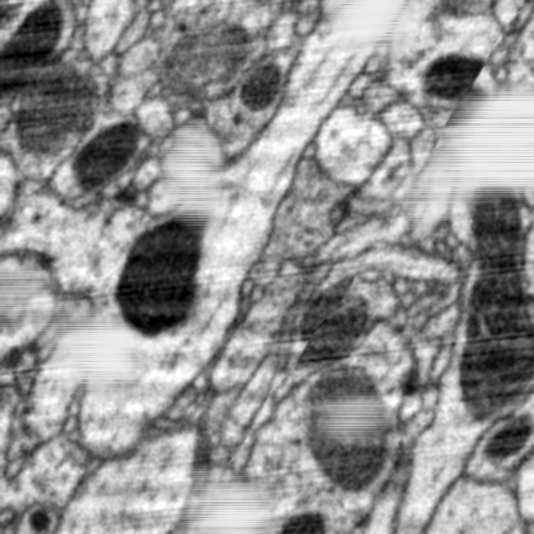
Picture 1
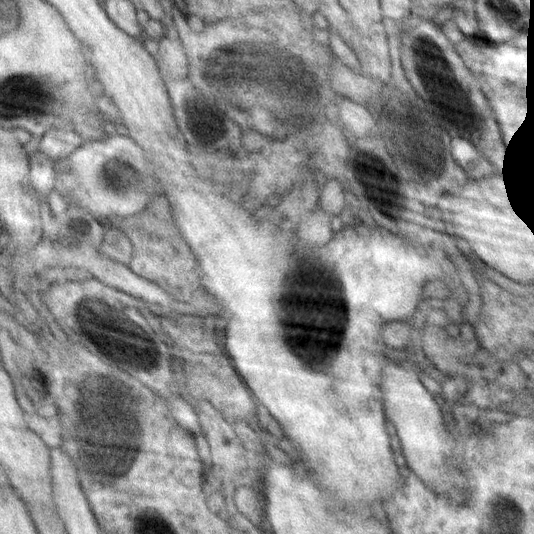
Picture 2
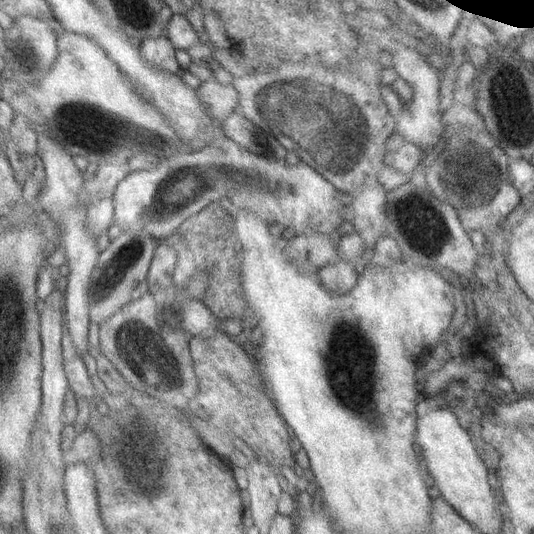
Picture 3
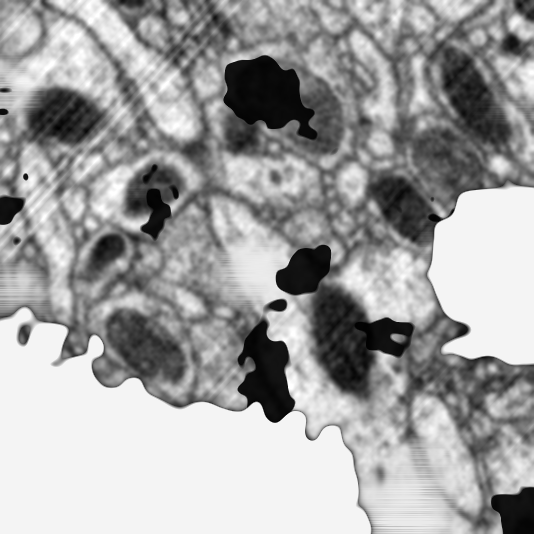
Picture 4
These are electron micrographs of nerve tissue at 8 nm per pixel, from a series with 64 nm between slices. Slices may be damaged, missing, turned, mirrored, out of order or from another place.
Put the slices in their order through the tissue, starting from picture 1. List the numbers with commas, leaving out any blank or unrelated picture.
1, 2, 4, 3

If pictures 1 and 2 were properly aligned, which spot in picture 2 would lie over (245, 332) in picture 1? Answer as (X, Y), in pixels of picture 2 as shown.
(219, 364)

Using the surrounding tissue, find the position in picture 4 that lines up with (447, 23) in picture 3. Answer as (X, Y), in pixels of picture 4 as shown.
(397, 9)

